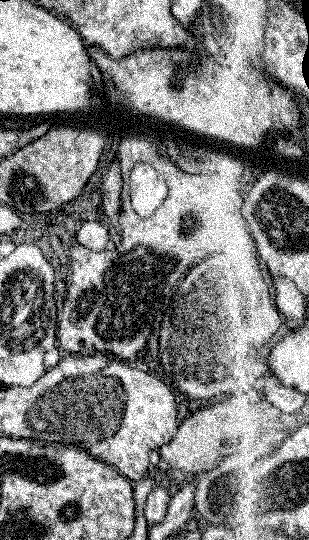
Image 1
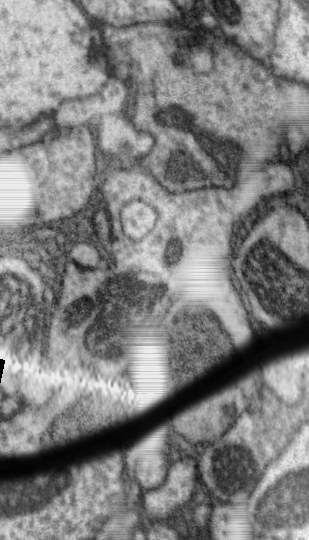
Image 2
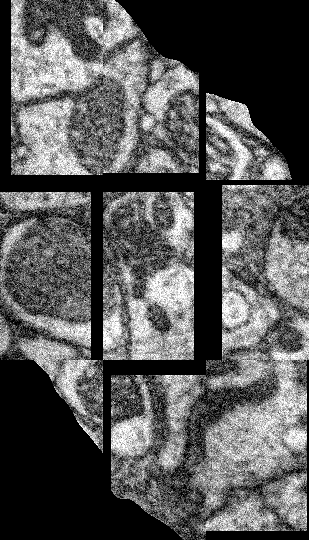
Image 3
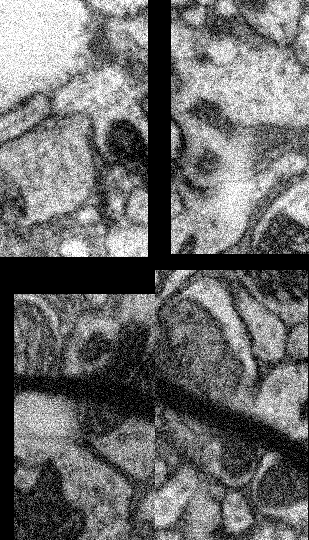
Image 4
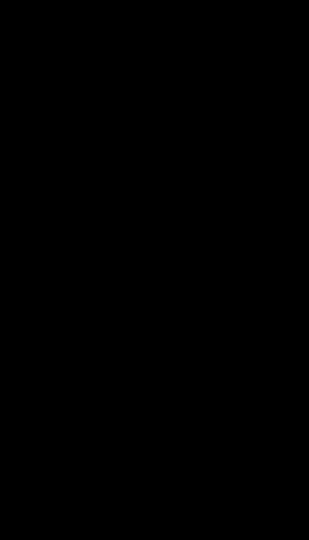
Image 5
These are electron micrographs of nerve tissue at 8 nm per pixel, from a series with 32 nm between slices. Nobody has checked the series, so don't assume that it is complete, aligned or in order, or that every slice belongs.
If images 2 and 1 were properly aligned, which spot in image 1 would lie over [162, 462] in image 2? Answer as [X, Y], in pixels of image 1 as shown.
[163, 497]

